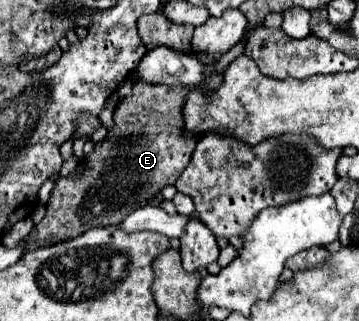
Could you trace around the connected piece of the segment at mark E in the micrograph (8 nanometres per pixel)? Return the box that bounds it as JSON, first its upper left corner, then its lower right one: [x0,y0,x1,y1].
[28,82,200,246]

